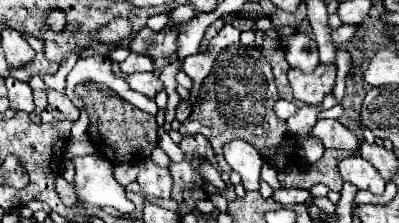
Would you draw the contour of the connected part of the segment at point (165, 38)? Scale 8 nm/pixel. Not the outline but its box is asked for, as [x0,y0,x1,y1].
[130,27,178,69]

